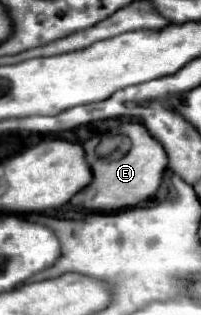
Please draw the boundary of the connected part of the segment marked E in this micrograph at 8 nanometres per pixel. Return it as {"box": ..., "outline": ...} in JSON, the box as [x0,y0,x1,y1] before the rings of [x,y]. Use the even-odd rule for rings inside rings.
{"box":[73,122,169,212],"outline":[[[125,122],[121,136],[105,136],[97,134],[89,138],[85,144],[87,160],[93,168],[93,182],[73,196],[73,206],[83,206],[97,212],[115,212],[121,208],[137,206],[151,198],[161,186],[163,172],[169,164],[165,148],[151,136],[151,132],[139,122]]]}

